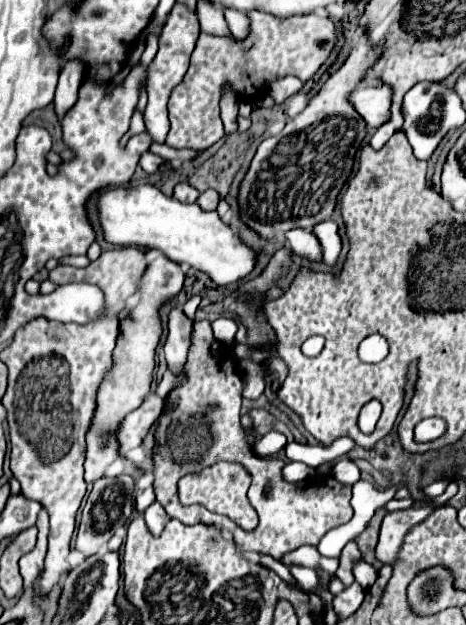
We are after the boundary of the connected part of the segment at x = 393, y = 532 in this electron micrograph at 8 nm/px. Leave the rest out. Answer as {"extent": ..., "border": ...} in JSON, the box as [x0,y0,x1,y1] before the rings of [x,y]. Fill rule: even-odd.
{"extent":[375,508,433,564],"border":[[[407,508],[407,510],[397,510],[389,512],[383,518],[381,532],[379,532],[379,542],[375,548],[375,558],[381,564],[391,564],[397,558],[397,552],[403,544],[405,534],[419,522],[423,522],[433,508]]]}

